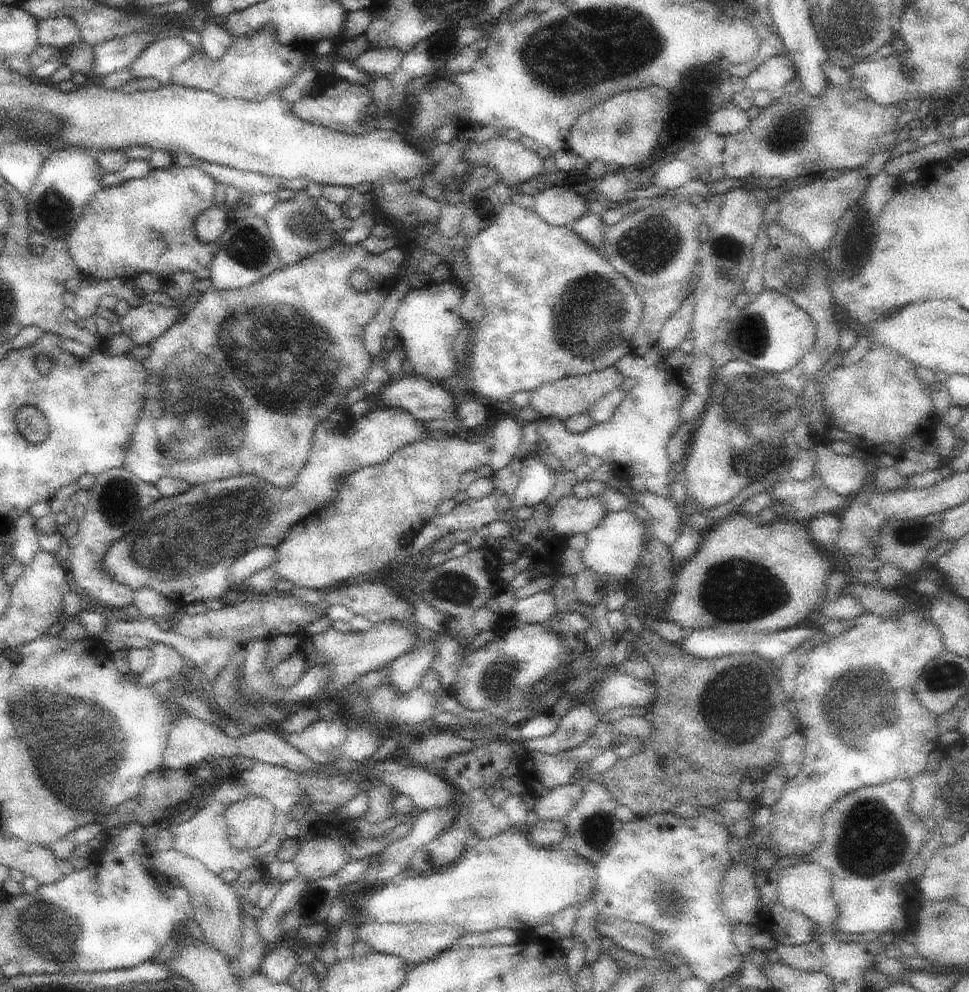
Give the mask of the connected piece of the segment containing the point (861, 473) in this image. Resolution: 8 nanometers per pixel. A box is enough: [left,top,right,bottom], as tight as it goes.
[813,444,871,498]

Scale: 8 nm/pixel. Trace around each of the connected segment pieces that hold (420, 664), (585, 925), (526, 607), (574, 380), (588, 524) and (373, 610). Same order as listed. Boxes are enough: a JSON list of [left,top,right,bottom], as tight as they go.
[[387,644,435,694],[573,900,603,964],[513,592,557,624],[529,366,625,422],[547,496,607,538],[325,582,427,632]]

